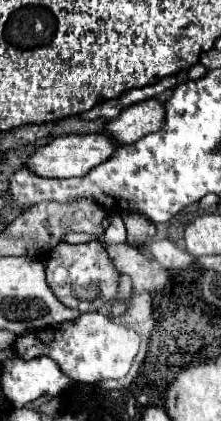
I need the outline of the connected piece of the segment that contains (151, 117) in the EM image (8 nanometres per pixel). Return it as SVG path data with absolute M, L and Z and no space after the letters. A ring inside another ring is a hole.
M147 99L135 105L121 109L121 113L103 125L103 133L107 133L117 145L135 143L139 137L161 129L165 123L165 109L159 101Z

